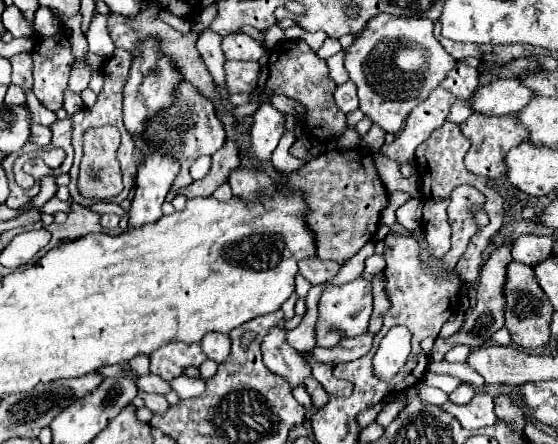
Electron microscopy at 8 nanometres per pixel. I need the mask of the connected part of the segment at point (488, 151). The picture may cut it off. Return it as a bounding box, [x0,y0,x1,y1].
[462,114,528,178]

